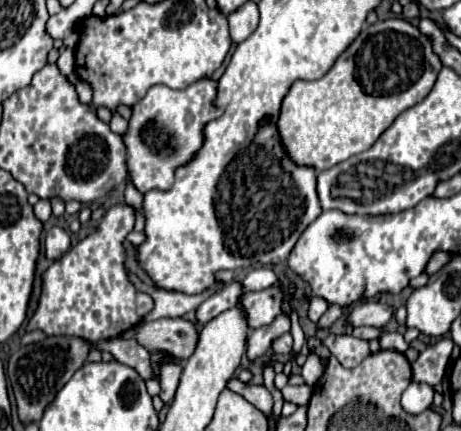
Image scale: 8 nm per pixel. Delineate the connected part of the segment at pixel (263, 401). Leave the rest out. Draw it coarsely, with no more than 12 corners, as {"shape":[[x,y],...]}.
{"shape":[[231,379],[227,387],[243,395],[261,413],[271,415],[271,393],[261,385]]}

